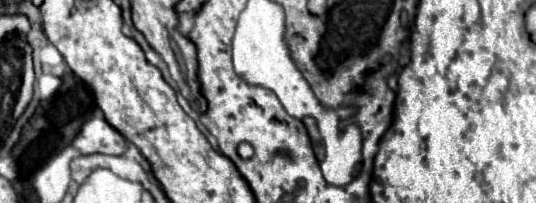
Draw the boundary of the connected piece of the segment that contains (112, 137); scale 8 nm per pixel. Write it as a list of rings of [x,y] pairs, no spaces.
[[[91,117],[83,123],[71,147],[75,147],[81,155],[121,155],[125,151],[125,137],[117,129],[113,129],[103,117]]]

